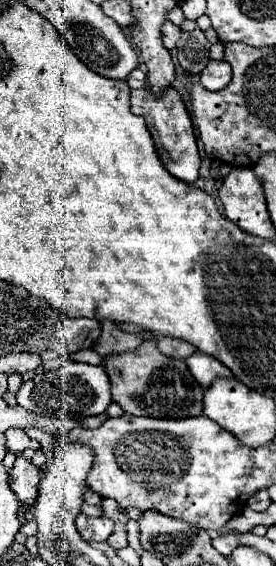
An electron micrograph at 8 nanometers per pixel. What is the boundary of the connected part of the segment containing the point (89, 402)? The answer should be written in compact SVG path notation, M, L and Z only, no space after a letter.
M61 362L57 368L47 372L37 372L33 378L25 380L17 394L17 404L29 412L43 414L49 418L71 418L75 422L87 418L87 416L99 416L105 414L105 410L111 404L111 392L109 392L109 378L103 368L103 364L93 366L85 362Z

